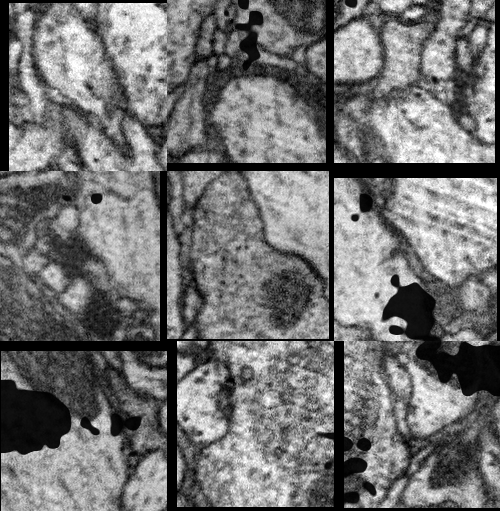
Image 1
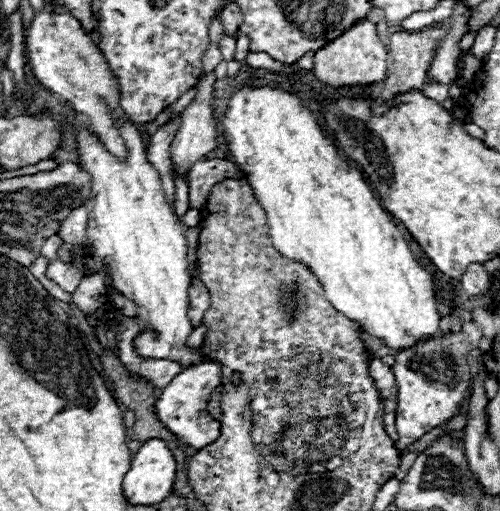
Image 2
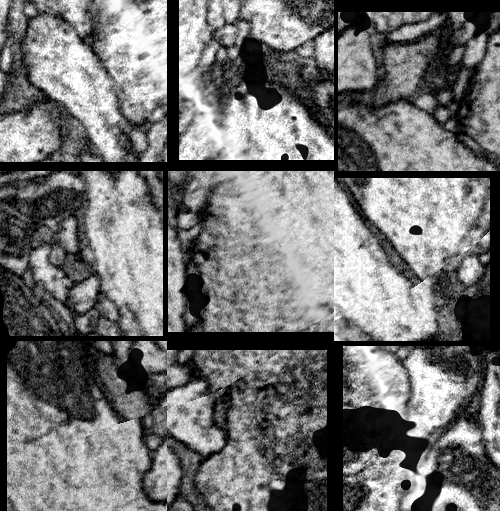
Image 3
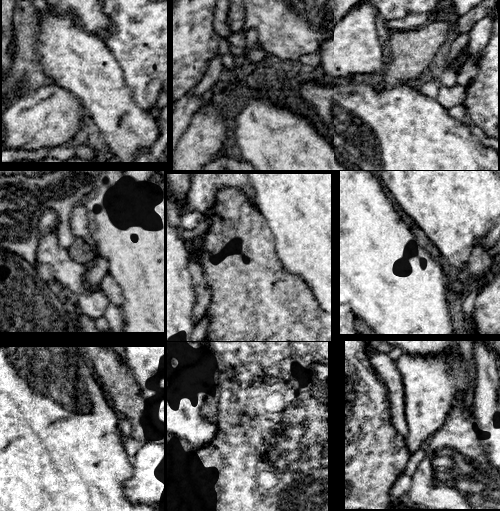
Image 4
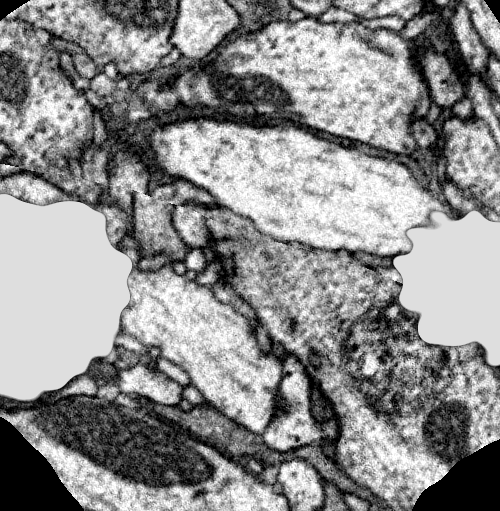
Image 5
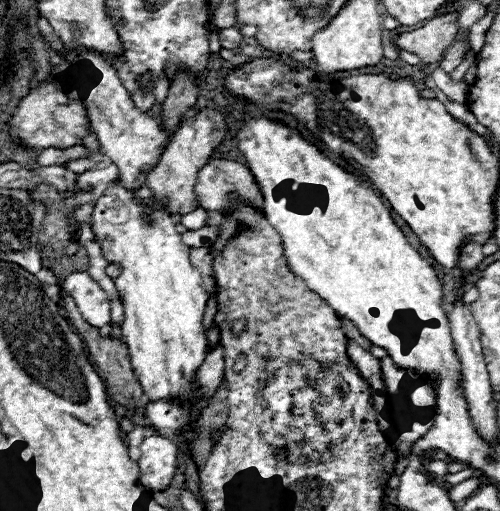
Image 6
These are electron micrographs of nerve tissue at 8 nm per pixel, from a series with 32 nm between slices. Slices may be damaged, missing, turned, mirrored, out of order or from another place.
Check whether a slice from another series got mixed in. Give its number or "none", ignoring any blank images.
none

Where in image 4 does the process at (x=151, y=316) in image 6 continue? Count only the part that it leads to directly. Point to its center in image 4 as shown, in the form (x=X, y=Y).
(x=147, y=249)

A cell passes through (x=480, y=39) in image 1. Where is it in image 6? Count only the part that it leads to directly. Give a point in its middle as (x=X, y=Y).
(x=476, y=39)

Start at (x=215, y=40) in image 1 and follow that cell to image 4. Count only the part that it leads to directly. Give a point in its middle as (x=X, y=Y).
(x=236, y=42)

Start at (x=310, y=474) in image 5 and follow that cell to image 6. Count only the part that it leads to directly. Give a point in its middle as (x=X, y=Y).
(x=158, y=459)

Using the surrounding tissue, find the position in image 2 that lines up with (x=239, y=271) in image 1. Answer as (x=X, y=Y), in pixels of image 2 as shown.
(x=243, y=273)

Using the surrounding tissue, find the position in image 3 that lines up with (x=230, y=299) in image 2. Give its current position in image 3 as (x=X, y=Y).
(x=224, y=302)

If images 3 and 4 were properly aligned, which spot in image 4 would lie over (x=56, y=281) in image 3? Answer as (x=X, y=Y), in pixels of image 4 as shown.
(x=64, y=265)

